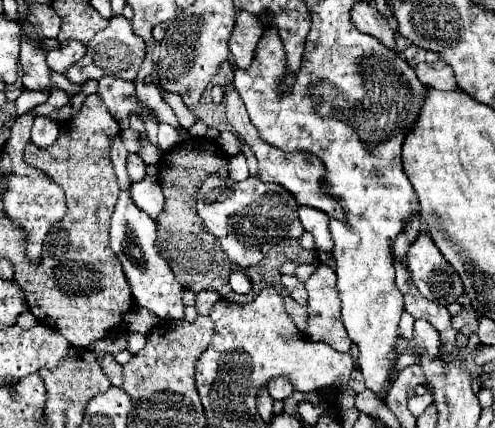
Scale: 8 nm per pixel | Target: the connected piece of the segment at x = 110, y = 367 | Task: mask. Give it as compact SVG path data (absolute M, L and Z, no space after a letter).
M107 354L105 358L103 358L103 362L101 362L101 368L103 368L103 372L107 374L107 378L111 380L111 384L113 386L121 386L123 384L123 366L115 360L115 356L113 354Z

